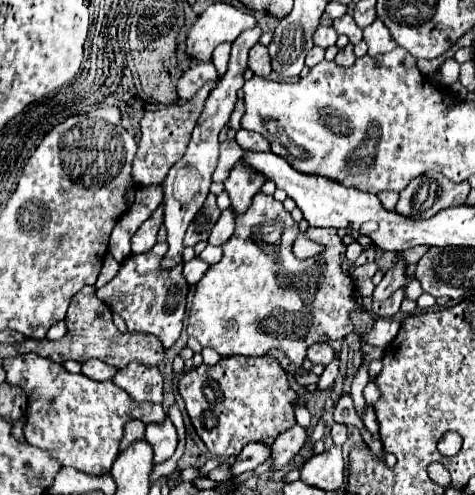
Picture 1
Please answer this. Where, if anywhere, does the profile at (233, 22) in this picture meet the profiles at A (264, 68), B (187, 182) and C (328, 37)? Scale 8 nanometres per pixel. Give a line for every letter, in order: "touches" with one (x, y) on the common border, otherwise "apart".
A: apart
B: touches (243, 31)
C: apart

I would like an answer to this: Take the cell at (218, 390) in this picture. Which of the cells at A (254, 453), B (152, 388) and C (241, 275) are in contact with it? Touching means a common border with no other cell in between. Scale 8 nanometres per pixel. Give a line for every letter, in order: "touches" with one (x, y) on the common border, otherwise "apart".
A: touches (244, 446)
B: apart
C: touches (244, 356)

